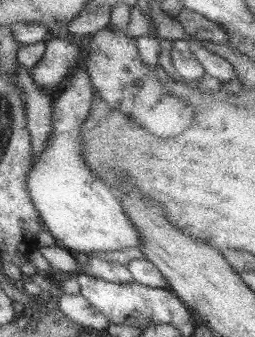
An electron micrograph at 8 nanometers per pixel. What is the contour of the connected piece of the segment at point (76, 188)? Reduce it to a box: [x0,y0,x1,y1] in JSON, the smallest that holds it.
[26,66,141,254]

